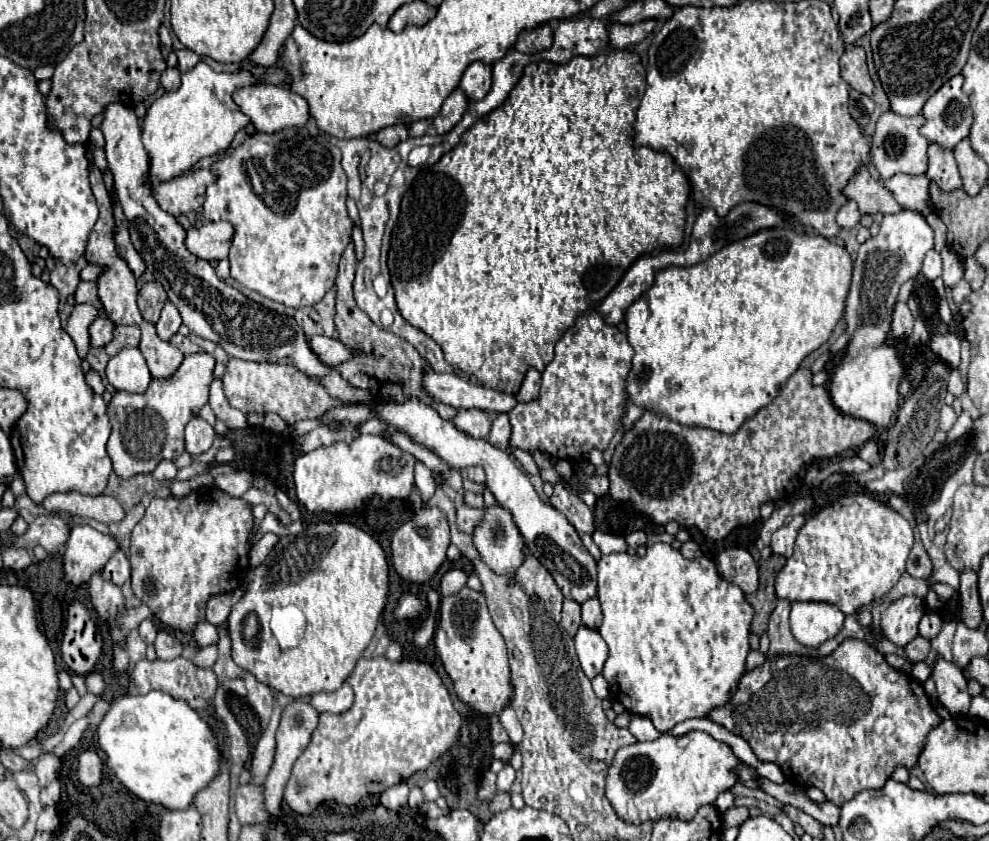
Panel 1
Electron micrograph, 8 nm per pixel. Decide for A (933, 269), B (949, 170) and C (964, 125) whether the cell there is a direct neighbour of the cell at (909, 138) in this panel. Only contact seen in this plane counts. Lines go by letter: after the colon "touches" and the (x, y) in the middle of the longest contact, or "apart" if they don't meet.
A: apart
B: touches (927, 158)
C: touches (921, 126)

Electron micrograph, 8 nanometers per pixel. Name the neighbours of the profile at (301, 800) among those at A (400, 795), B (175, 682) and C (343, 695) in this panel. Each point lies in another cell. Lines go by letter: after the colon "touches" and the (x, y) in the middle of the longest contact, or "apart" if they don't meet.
A: touches (392, 786)
B: apart
C: touches (349, 708)

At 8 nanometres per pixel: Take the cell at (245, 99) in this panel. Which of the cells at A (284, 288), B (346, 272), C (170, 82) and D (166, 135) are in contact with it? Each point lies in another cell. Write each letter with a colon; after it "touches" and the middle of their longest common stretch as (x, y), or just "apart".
A: touches (280, 129)
B: apart
C: apart
D: touches (239, 106)

